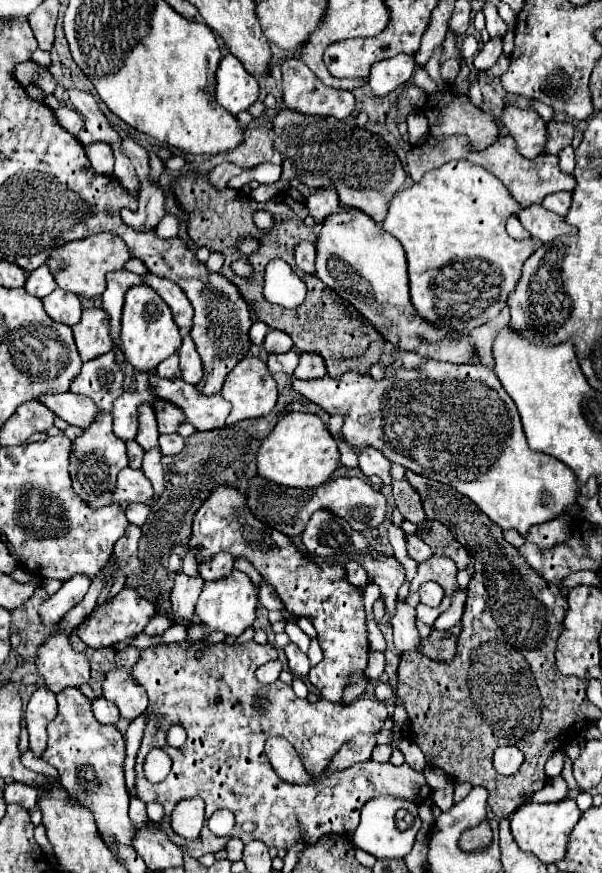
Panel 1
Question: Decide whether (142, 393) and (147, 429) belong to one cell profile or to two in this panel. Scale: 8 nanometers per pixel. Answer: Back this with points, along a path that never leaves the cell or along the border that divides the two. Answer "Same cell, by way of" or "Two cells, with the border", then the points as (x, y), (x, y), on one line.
Two cells, with the border (135, 440), (138, 430), (139, 406), (141, 404), (150, 404), (151, 406), (153, 406)

